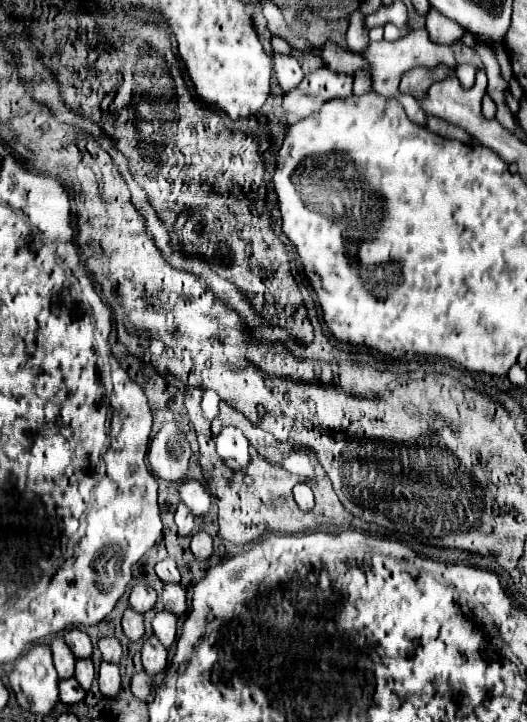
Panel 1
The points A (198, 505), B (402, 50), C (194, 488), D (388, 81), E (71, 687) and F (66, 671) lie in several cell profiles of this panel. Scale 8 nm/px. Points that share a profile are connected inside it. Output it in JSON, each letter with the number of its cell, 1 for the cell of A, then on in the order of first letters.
{"A":1,"B":2,"C":1,"D":2,"E":3,"F":4}

